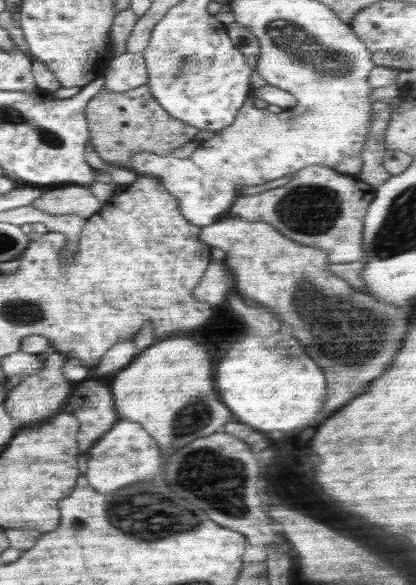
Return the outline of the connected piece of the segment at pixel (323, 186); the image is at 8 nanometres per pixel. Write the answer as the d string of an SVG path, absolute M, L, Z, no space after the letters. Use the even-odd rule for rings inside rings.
M308 165L295 172L292 180L283 186L254 195L240 194L234 199L228 215L271 224L282 236L324 250L328 262L340 264L360 261L364 256L364 216L375 194L376 188L357 176L339 173L333 167Z

